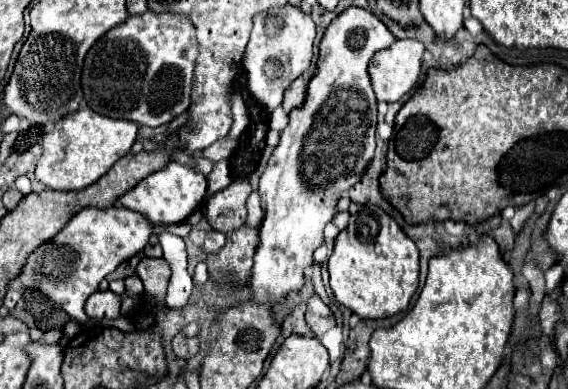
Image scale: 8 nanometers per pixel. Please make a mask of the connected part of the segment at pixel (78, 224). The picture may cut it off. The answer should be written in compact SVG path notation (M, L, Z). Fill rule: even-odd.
M85 207L51 241L31 253L19 275L21 289L37 289L63 307L69 317L87 321L89 317L83 309L87 297L99 289L99 283L115 271L117 265L137 255L149 243L151 231L151 221L127 207Z

